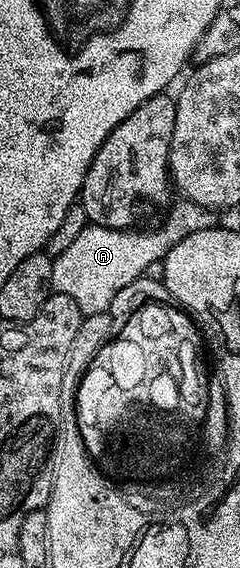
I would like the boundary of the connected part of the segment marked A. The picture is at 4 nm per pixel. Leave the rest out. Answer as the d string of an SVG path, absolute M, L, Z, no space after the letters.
M186 198L178 201L178 204L176 201L164 213L166 216L161 228L153 228L150 232L86 223L85 229L61 253L56 253L52 257L52 291L71 297L75 301L75 306L79 306L82 317L100 312L108 313L112 300L119 290L144 277L152 264L160 265L168 252L176 244L183 242L183 238L187 238L187 234L195 234L199 230L214 227L214 213L210 209Z

